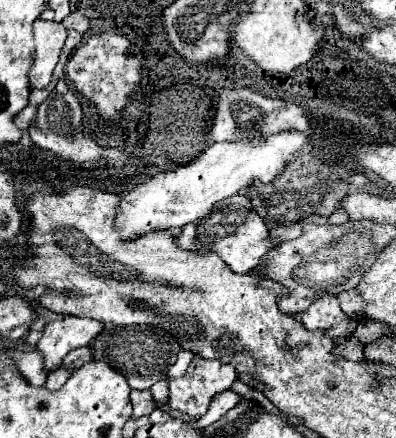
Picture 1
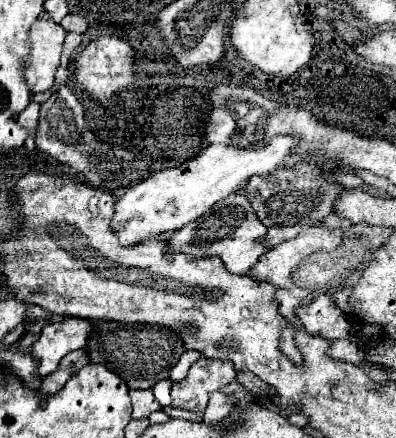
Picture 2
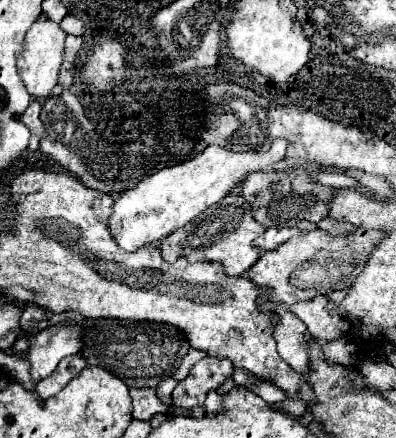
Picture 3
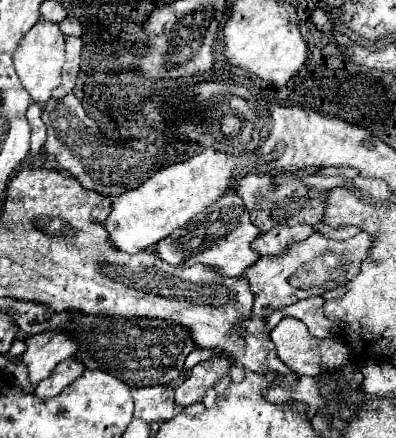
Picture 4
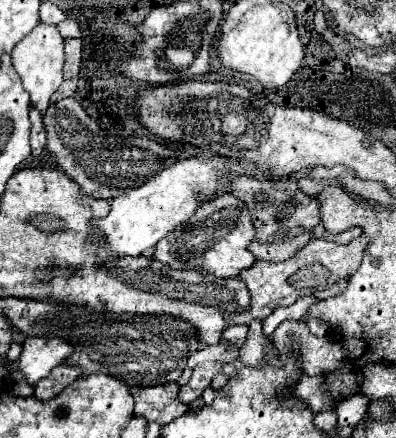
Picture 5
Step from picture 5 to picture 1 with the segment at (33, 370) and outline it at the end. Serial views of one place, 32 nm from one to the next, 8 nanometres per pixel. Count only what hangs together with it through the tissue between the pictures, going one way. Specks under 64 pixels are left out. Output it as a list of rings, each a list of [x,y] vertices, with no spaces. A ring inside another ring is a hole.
[[[64,316],[64,320],[46,324],[42,338],[36,344],[36,350],[44,356],[44,370],[56,370],[68,352],[80,346],[88,346],[100,328],[100,322],[76,316]]]

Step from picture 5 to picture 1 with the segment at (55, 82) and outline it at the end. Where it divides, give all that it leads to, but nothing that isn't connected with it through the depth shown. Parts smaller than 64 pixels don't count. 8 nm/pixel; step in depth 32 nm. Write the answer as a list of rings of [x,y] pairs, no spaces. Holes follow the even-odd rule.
[[[38,18],[34,22],[34,62],[28,72],[32,88],[46,88],[58,64],[60,50],[66,40],[66,28],[54,20]]]

